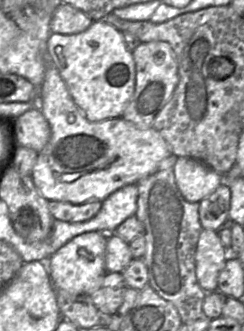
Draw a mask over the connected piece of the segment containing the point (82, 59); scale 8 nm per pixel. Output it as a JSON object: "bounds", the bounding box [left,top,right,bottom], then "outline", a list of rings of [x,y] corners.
{"bounds":[47,21,135,122],"outline":[[[94,21],[88,29],[78,34],[62,35],[50,33],[47,41],[49,60],[56,66],[60,77],[87,120],[101,122],[122,117],[135,90],[135,62],[123,40],[122,32],[103,22]]]}

